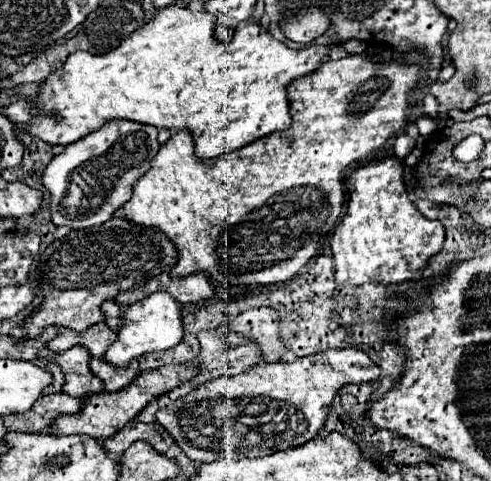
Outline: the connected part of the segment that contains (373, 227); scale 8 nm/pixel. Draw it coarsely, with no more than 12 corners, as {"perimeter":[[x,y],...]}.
{"perimeter":[[400,160],[356,168],[330,250],[336,284],[415,280],[440,222],[408,198]]}

